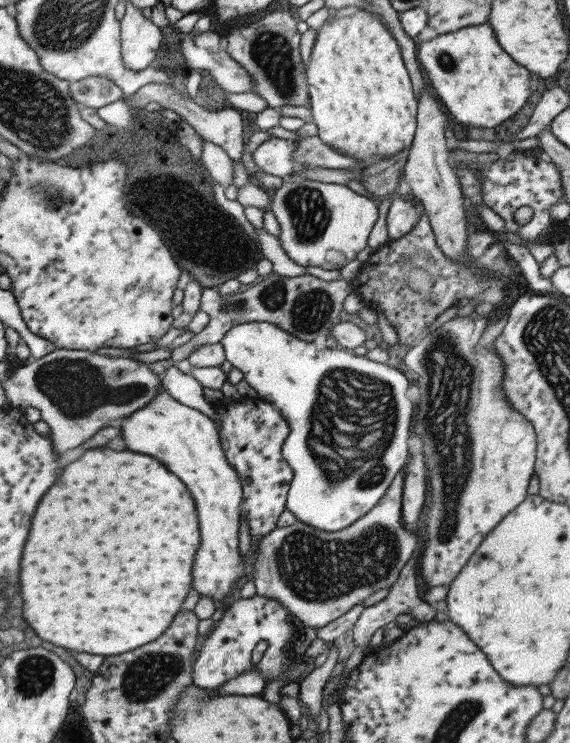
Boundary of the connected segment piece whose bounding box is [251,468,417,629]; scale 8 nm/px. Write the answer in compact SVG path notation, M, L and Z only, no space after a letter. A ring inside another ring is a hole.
M404 468L393 477L373 508L341 530L323 532L296 521L285 528L276 526L263 535L263 539L258 542L257 556L251 572L256 594L269 600L277 600L277 604L281 604L288 615L300 620L304 626L317 629L339 618L353 606L362 604L369 594L389 588L395 583L405 562L411 559L417 544L414 529L404 527L402 523L400 499L403 473Z

